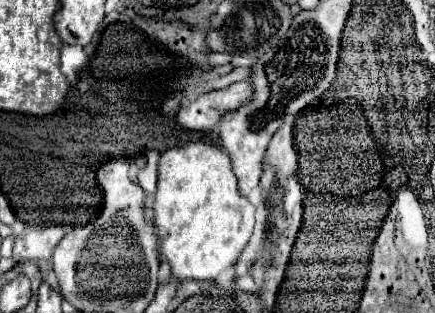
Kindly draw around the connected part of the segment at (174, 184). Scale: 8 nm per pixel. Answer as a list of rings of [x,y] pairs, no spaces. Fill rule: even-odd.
[[[207,142],[175,146],[159,156],[159,178],[153,210],[155,228],[159,234],[159,252],[169,260],[171,272],[179,280],[209,280],[231,270],[237,264],[255,226],[255,206],[249,202],[249,198],[239,194],[231,158],[227,158],[227,152],[221,146]]]

